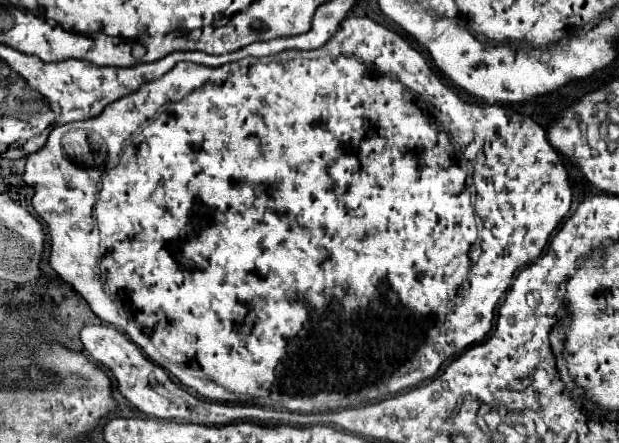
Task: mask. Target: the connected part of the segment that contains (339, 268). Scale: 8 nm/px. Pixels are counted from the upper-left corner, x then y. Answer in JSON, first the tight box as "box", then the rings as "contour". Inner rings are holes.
{"box":[23,17,571,413],"contour":[[[347,17],[343,23],[341,23],[341,29],[335,33],[335,37],[331,37],[323,47],[319,49],[313,49],[313,51],[297,51],[297,55],[293,55],[291,59],[283,59],[283,57],[277,57],[277,55],[271,55],[271,57],[265,57],[265,59],[255,59],[255,57],[247,57],[247,59],[241,59],[237,63],[225,63],[223,67],[203,67],[203,65],[195,65],[195,63],[179,63],[175,65],[169,73],[165,73],[163,77],[155,79],[153,83],[149,81],[147,85],[143,85],[143,89],[137,89],[135,93],[129,93],[127,97],[121,97],[119,101],[107,105],[103,109],[101,115],[93,117],[93,119],[87,119],[87,121],[79,121],[79,123],[67,123],[63,127],[55,127],[51,133],[49,133],[49,139],[47,143],[31,153],[27,157],[27,165],[25,165],[25,173],[23,173],[23,181],[35,189],[35,195],[33,195],[33,209],[37,211],[37,215],[41,217],[41,221],[45,221],[45,225],[49,227],[49,235],[51,235],[51,255],[49,255],[49,265],[59,273],[59,277],[67,283],[71,283],[75,287],[77,293],[81,293],[81,297],[89,303],[91,311],[105,323],[111,323],[111,325],[117,325],[117,329],[121,329],[125,335],[131,337],[131,341],[141,347],[151,361],[159,363],[163,369],[167,369],[171,375],[175,375],[183,385],[195,389],[201,397],[205,399],[211,399],[211,401],[221,401],[221,403],[247,403],[249,399],[259,399],[259,397],[267,397],[271,401],[271,405],[275,409],[287,409],[287,411],[301,411],[301,413],[317,413],[317,411],[333,411],[333,409],[345,409],[345,407],[357,407],[357,405],[365,405],[373,399],[381,399],[385,397],[387,393],[395,393],[395,391],[401,391],[401,389],[407,389],[409,385],[417,385],[419,381],[423,379],[429,379],[433,377],[441,363],[445,363],[447,359],[451,359],[455,353],[461,353],[463,349],[467,349],[469,345],[473,343],[479,343],[485,339],[485,335],[489,333],[491,329],[491,323],[493,323],[493,315],[495,315],[495,307],[501,299],[501,295],[509,289],[509,285],[513,283],[513,277],[517,273],[517,269],[521,269],[523,265],[527,265],[529,261],[533,261],[535,257],[541,255],[549,235],[553,233],[553,229],[559,225],[559,221],[569,213],[571,209],[571,185],[569,185],[569,177],[567,177],[567,169],[561,161],[561,157],[557,155],[557,151],[547,143],[547,137],[545,137],[545,129],[541,125],[537,125],[531,117],[527,115],[521,115],[509,107],[501,107],[501,105],[483,105],[483,103],[465,103],[457,93],[453,93],[453,89],[449,89],[447,85],[443,85],[437,75],[429,69],[429,65],[425,63],[425,59],[421,57],[421,53],[417,53],[413,47],[407,45],[405,39],[401,39],[395,31],[375,23],[373,19],[369,17]],[[71,129],[89,129],[89,131],[95,131],[97,135],[103,137],[105,145],[107,145],[107,157],[101,165],[97,167],[79,167],[75,165],[67,153],[63,151],[63,145],[61,145],[61,139],[67,131]],[[455,143],[461,147],[463,151],[463,157],[467,159],[467,163],[463,161],[461,153],[457,151]],[[459,205],[471,205],[473,207],[473,215],[465,217],[465,219],[457,219],[457,207]],[[383,294],[383,311],[387,309],[387,313],[395,315],[395,309],[397,309],[397,317],[389,317],[388,315],[381,314],[379,311],[379,305],[377,301],[371,303],[369,299],[370,295],[380,295]],[[435,317],[445,317],[441,323],[439,323],[439,331],[431,331],[431,329],[425,329],[425,327],[431,327],[435,325]]]}

